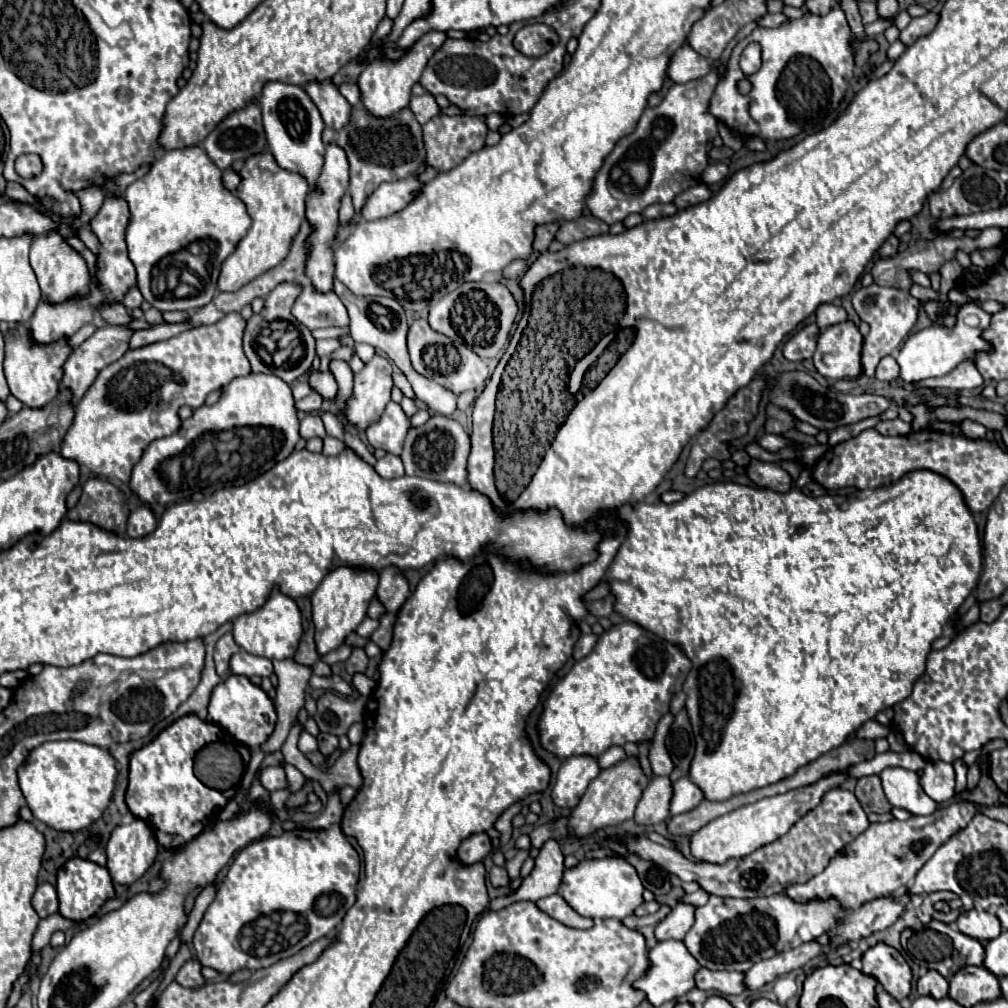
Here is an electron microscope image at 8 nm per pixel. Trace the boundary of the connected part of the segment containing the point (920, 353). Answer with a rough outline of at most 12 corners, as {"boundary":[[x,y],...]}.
{"boundary":[[966,303],[955,326],[929,326],[895,354],[907,382],[945,376],[993,346],[991,324]]}

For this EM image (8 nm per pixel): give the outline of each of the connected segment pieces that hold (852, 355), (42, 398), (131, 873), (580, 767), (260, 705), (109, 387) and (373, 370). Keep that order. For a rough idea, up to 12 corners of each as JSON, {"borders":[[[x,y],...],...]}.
{"borders":[[[845,320],[819,336],[813,364],[825,378],[861,374],[863,336]],[[25,322],[5,334],[11,394],[31,408],[61,388],[73,346],[33,340]],[[147,822],[111,832],[113,882],[131,886],[151,868],[159,844]],[[595,756],[563,760],[553,802],[575,808],[601,772]],[[245,676],[211,694],[207,722],[257,750],[275,728],[273,700]],[[241,314],[97,374],[61,454],[127,484],[177,410],[251,374]],[[375,354],[355,374],[345,414],[365,430],[391,400],[391,362]]]}

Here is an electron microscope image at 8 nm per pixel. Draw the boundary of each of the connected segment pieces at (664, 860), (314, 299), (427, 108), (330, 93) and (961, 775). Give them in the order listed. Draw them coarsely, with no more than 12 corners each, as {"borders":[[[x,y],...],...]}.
{"borders":[[[835,788],[747,858],[693,862],[647,836],[631,852],[709,894],[755,898],[821,874],[867,826]],[[305,286],[293,316],[309,330],[349,326],[335,292],[315,294]],[[431,94],[413,96],[409,108],[425,124],[441,108]],[[329,80],[305,90],[329,128],[347,124],[351,104]],[[962,758],[953,762],[955,794],[967,789],[967,766]]]}

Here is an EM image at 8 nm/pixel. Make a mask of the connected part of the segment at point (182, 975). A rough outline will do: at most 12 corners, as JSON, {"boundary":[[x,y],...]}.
{"boundary":[[189,960],[175,978],[181,986],[201,986],[201,964]]}

